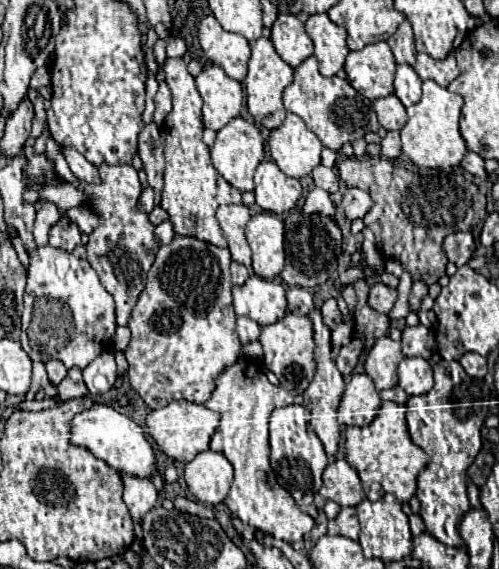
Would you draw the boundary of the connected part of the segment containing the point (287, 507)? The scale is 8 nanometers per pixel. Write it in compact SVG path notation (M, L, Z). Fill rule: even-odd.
M240 359L216 381L216 391L204 403L208 409L214 409L222 415L220 425L212 437L210 449L220 451L234 465L234 481L226 497L228 509L240 519L248 521L252 527L282 539L286 543L300 541L312 527L314 519L300 511L294 497L278 485L276 475L270 467L270 445L268 445L268 419L270 413L278 407L290 405L294 395L282 387L272 385L256 359ZM222 435L222 443L220 443Z

